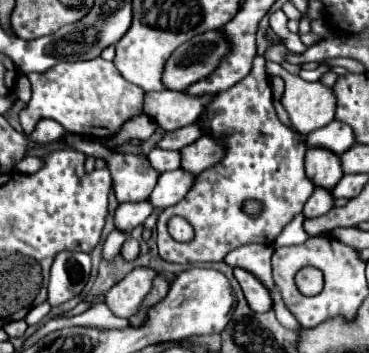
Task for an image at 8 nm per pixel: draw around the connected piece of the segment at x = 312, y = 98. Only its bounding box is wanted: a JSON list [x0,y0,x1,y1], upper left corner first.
[266,61,336,135]

